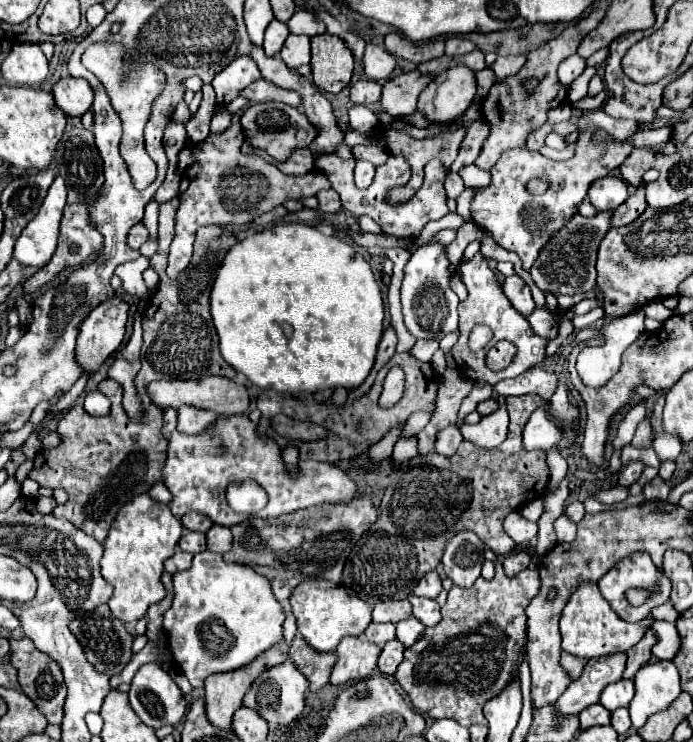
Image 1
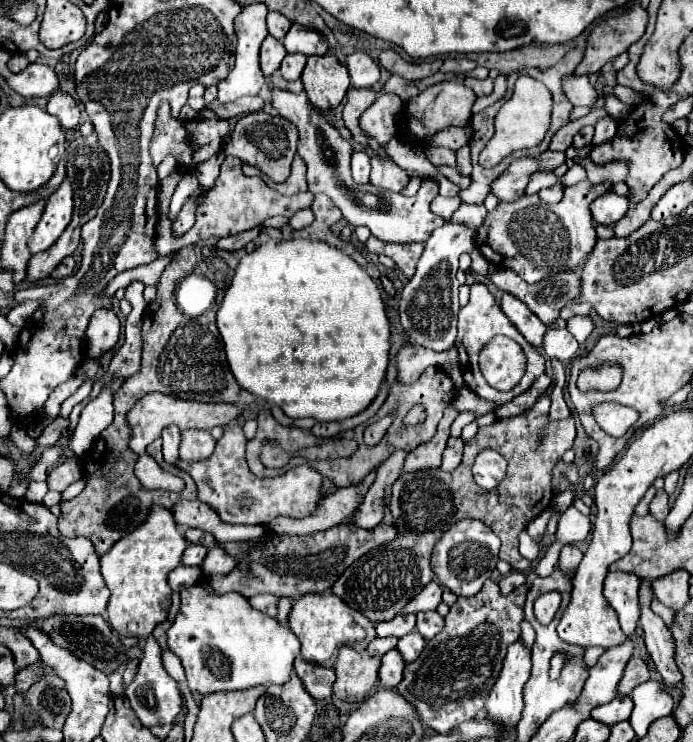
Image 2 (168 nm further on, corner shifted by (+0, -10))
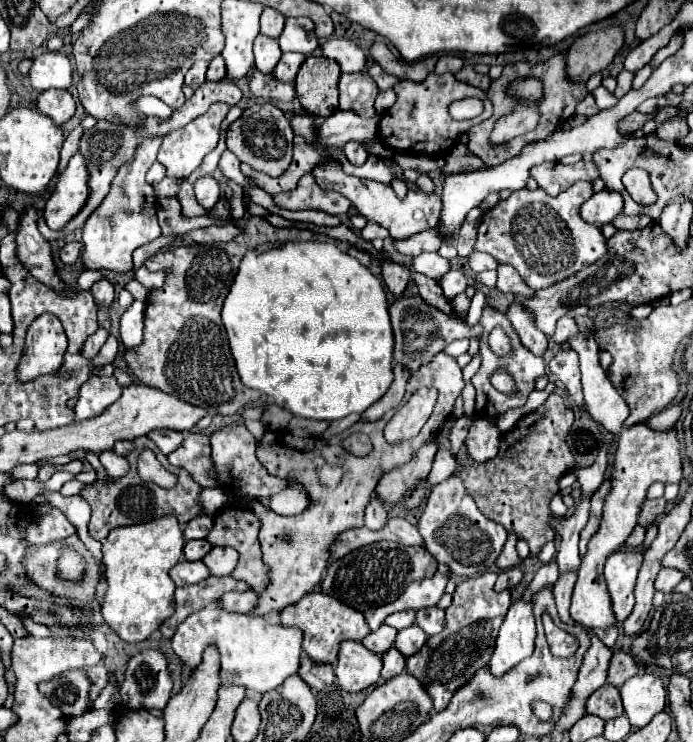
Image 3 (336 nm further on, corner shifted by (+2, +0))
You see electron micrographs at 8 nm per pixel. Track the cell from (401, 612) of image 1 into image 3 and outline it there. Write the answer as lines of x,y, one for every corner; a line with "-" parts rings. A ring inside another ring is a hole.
406,609
406,611
398,611
398,613
392,613
390,617
386,617
386,625
394,627
394,629
406,629
410,625
414,625
414,617
416,617
416,611
414,609

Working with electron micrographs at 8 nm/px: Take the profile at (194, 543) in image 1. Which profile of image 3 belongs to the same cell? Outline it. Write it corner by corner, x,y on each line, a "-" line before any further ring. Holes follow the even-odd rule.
198,539
198,541
188,541
184,547
184,557
188,561
202,561
204,555
208,555
208,551
212,549
212,545
208,545
206,539

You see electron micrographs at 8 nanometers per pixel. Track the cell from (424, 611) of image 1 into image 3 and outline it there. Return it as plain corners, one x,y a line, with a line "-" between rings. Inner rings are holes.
438,607
420,609
416,613
416,625
426,631
426,635
436,635
444,629
444,611

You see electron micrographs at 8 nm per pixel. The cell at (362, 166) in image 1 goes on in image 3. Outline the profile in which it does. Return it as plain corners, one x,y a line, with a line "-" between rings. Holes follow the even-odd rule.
350,141
348,145
344,145
344,153
352,165
362,165
368,157
368,151
358,141

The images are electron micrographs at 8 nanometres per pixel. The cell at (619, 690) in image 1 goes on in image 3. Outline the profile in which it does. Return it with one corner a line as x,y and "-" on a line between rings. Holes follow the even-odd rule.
608,683
602,685
600,689
596,689
586,701
586,713
596,715
604,721
620,717
624,711
622,711
622,699
620,699
618,689

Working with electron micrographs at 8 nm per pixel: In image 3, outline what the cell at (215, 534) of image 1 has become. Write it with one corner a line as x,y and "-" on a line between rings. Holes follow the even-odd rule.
214,547
202,561
212,575
216,577
226,577
234,571
238,563
238,553
232,547

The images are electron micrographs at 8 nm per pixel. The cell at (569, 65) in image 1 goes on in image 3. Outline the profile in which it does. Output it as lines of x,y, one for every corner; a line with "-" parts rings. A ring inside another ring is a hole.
602,85
594,91
594,97
596,97
596,105
598,105
600,109
610,109
612,105
618,103
618,99
616,99
612,93
608,93

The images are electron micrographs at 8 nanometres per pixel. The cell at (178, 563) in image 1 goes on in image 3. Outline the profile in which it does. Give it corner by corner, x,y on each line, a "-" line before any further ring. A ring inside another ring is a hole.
182,559
172,571
170,577
176,583
176,587
188,587
204,581
210,575
208,567
202,561
186,561

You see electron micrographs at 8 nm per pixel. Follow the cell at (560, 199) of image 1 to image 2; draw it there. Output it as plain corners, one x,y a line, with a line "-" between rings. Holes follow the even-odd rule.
580,181
576,185
566,185
562,201
554,205
528,203
528,197
510,203
500,201
498,207
486,215
476,233
478,249
488,261
516,271
528,283
536,283
554,271
580,267
596,243
590,203
608,189
610,183
606,181
598,185

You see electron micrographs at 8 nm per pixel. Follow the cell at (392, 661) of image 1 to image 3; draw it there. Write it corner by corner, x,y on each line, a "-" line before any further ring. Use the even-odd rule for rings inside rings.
396,647
388,649
388,653
384,653
382,661
384,661
384,667
382,667
382,677
384,679
392,679
392,677
400,675
406,667
406,659
402,657
402,653

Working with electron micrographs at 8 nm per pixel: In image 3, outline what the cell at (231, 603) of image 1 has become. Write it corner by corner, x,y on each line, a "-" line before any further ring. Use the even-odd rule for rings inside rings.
214,601
214,605
208,605
200,613
194,613
192,617
178,625
176,635
172,637
172,649
184,663
196,667
200,663
202,651
206,649
206,645
212,643
218,647
222,659
220,669
222,685
240,685
244,689
264,695
280,687
284,679
294,675
300,667
302,653
300,629
272,625
266,619
256,619
252,615
226,613
220,609
218,601

